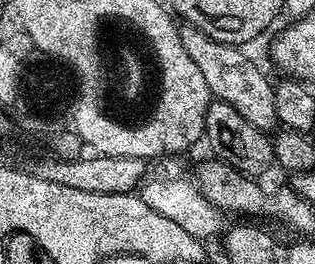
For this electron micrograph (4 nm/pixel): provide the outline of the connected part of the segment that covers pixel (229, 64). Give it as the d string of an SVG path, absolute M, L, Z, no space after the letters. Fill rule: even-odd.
M193 24L183 25L180 33L184 52L188 52L192 60L196 60L196 68L200 68L204 84L208 84L211 95L217 101L226 102L232 108L236 108L236 112L240 112L240 116L244 116L244 120L248 120L248 124L252 124L257 130L273 131L279 123L276 116L274 82L266 79L265 72L245 54L247 51L224 44Z

